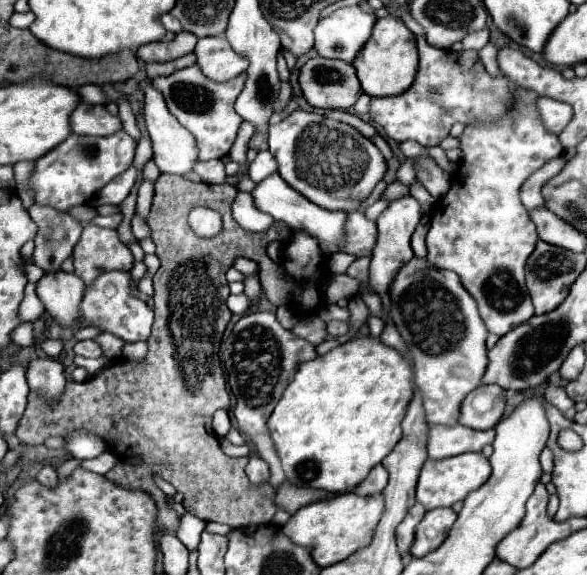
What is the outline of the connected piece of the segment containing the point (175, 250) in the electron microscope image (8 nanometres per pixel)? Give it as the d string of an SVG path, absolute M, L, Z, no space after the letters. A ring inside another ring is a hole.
M161 173L155 181L155 195L151 213L147 217L147 225L151 227L153 243L157 245L157 257L161 261L159 271L153 277L153 289L155 289L155 323L153 333L147 339L147 355L143 361L131 361L131 359L113 359L107 369L93 375L89 381L83 383L67 383L67 389L53 407L41 407L41 399L37 395L29 395L29 405L25 409L25 415L19 421L17 437L27 445L41 445L51 435L67 437L73 431L83 431L101 437L107 447L117 455L117 465L105 475L109 481L121 485L121 487L133 487L133 489L145 489L157 499L157 525L160 529L177 533L179 529L179 515L167 505L167 495L157 487L155 475L169 481L179 493L183 493L183 507L197 513L203 521L217 521L231 527L245 527L245 525L265 525L271 521L277 507L273 505L273 487L269 483L265 485L251 485L251 481L245 475L247 459L233 459L227 457L221 447L219 439L211 429L211 419L217 409L231 409L231 399L225 387L223 369L217 357L223 331L231 319L231 311L227 307L229 297L229 285L225 279L227 269L233 265L235 255L243 255L247 259L257 261L261 273L265 273L265 279L269 275L269 285L265 281L265 293L269 295L283 295L279 301L271 301L273 305L285 305L289 303L291 293L297 291L293 281L285 277L285 271L267 257L265 249L271 241L279 241L285 237L289 241L293 237L293 231L285 223L273 223L273 227L265 233L249 233L237 225L231 217L231 203L237 197L237 189L231 185L209 185L209 183L195 183L187 181L183 177L173 177L169 173ZM203 205L209 209L215 209L223 217L223 231L217 237L201 239L197 237L189 225L187 225L187 213L195 207Z

